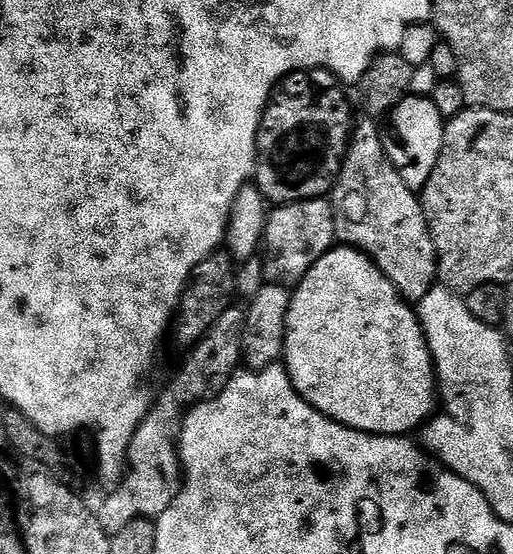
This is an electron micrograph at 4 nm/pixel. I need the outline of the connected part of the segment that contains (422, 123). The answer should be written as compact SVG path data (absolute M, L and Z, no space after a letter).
M416 93L408 94L392 111L388 111L381 123L383 144L389 161L401 173L401 181L409 185L413 192L422 192L424 185L433 177L433 169L441 157L445 120L437 113L437 105L433 105L430 97L423 99Z

